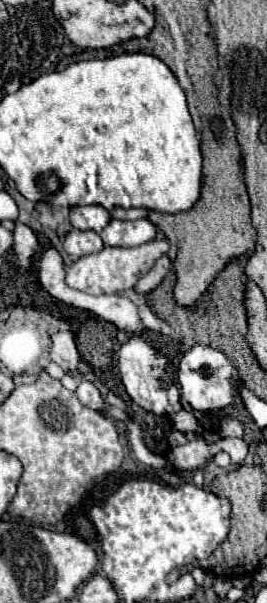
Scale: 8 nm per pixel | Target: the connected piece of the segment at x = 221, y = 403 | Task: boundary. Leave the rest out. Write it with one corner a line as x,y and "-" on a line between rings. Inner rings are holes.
194,345
188,349
180,359
180,371
178,371
178,383
180,383
180,395
190,403
194,411
212,411
212,409
224,409
234,399
234,383
238,381
238,371
234,369
232,361
218,349
206,347
206,345
-
204,369
210,369
210,375
204,375

